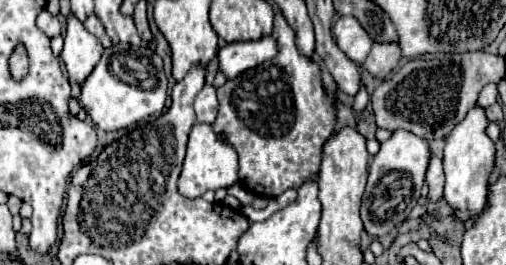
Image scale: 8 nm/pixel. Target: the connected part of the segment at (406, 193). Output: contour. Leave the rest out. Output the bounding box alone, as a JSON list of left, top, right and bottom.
[361,130,429,238]

